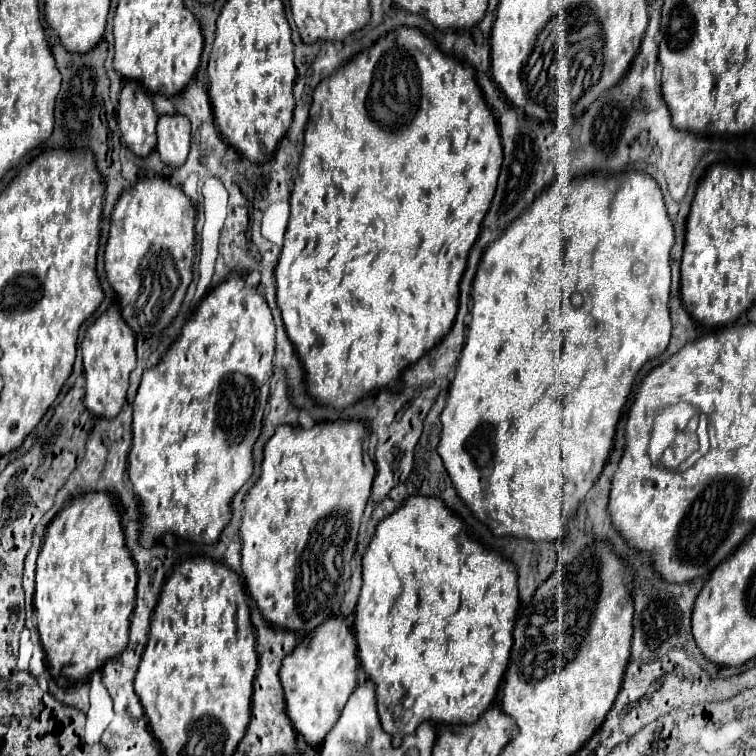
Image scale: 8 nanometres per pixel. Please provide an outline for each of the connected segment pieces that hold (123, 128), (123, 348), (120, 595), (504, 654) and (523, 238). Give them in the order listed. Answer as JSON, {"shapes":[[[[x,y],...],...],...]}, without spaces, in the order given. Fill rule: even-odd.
{"shapes":[[[[126,82],[120,92],[118,126],[130,152],[144,158],[156,148],[156,122],[150,94],[138,82]]],[[[112,304],[96,322],[86,330],[82,340],[86,398],[84,404],[98,418],[116,418],[122,410],[128,390],[128,378],[136,366],[136,336],[132,328],[120,318],[118,304]]],[[[88,492],[84,496],[78,496],[72,500],[70,506],[62,508],[58,512],[58,516],[50,522],[48,530],[46,530],[46,538],[42,544],[42,550],[38,554],[38,568],[36,568],[36,592],[34,592],[34,612],[36,612],[36,622],[38,622],[38,634],[40,634],[40,642],[42,648],[46,652],[46,662],[50,668],[52,678],[58,678],[60,684],[66,682],[76,682],[76,680],[88,680],[92,670],[100,670],[104,666],[104,662],[118,658],[126,644],[128,644],[128,628],[130,628],[130,614],[134,610],[136,604],[136,566],[132,562],[130,550],[126,548],[124,542],[124,530],[120,524],[120,510],[116,508],[116,504],[112,502],[112,498],[106,492]]],[[[411,496],[394,514],[390,514],[376,526],[376,534],[364,554],[362,566],[364,566],[364,570],[362,570],[364,582],[362,582],[362,590],[360,590],[358,604],[356,604],[354,636],[356,636],[356,644],[358,644],[360,664],[366,672],[366,676],[376,684],[376,704],[378,704],[380,716],[394,716],[392,708],[402,704],[404,698],[412,698],[412,734],[426,720],[430,720],[434,724],[436,722],[446,722],[446,724],[476,722],[476,718],[480,718],[480,714],[484,714],[484,710],[488,710],[488,706],[492,704],[496,690],[502,682],[502,676],[506,672],[508,660],[510,660],[512,630],[514,630],[514,622],[516,622],[516,614],[518,614],[518,606],[520,606],[514,564],[504,560],[500,554],[486,550],[484,546],[474,542],[468,536],[462,520],[454,512],[450,512],[442,500],[426,498],[426,496]]],[[[622,172],[618,176],[596,174],[574,178],[566,186],[554,182],[522,216],[516,218],[516,222],[512,222],[512,226],[496,242],[492,242],[492,246],[486,248],[472,282],[472,320],[468,326],[468,338],[462,348],[456,376],[450,384],[448,400],[440,416],[442,434],[438,442],[438,454],[444,460],[458,496],[472,510],[472,514],[488,526],[494,536],[514,536],[532,542],[558,540],[566,532],[568,522],[574,518],[580,502],[598,480],[604,464],[608,462],[616,424],[636,380],[636,374],[650,358],[662,354],[670,342],[672,324],[668,312],[668,294],[672,244],[674,228],[656,180],[642,172]],[[484,482],[488,484],[486,496],[482,496]]]]}

